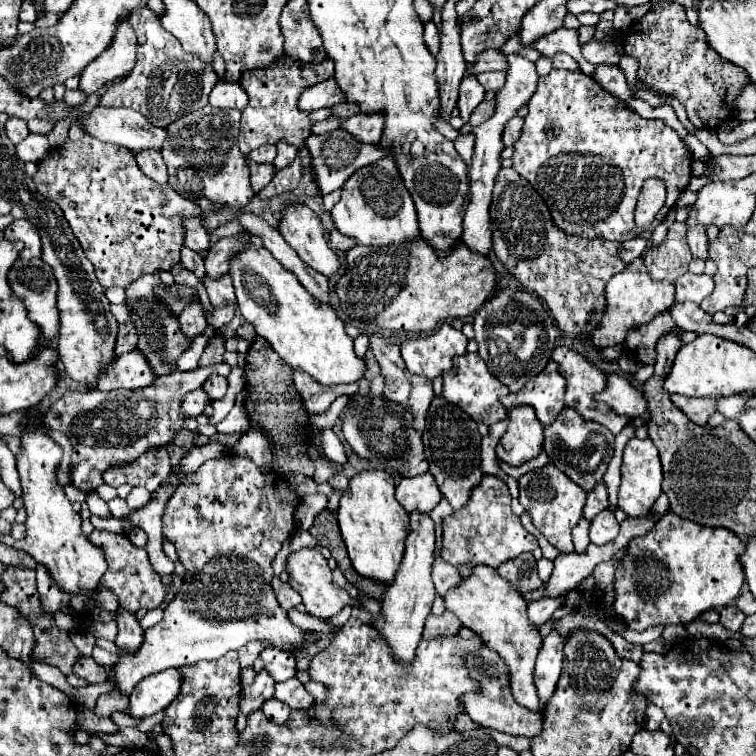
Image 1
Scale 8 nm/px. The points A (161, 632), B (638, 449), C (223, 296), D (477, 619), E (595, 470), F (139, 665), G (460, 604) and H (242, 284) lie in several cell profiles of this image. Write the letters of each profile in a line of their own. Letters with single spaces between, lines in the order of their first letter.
A F
B
C
D G
E
H

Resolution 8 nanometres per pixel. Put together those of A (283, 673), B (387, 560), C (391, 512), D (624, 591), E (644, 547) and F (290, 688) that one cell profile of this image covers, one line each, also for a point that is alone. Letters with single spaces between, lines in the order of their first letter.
A
B C
D E
F

